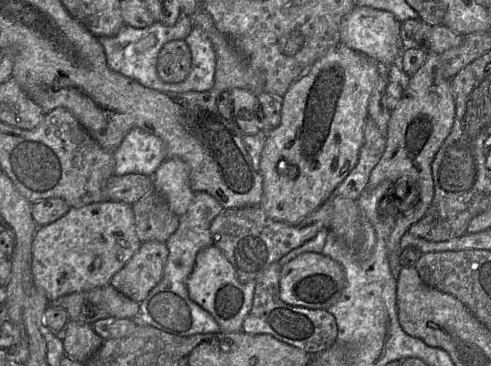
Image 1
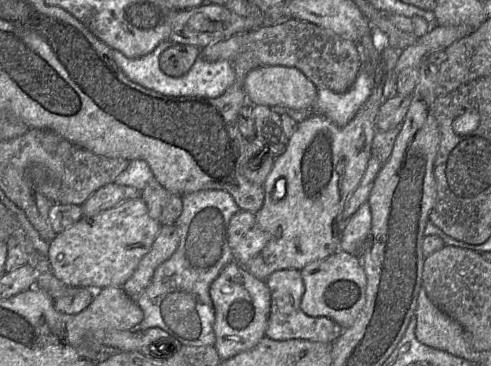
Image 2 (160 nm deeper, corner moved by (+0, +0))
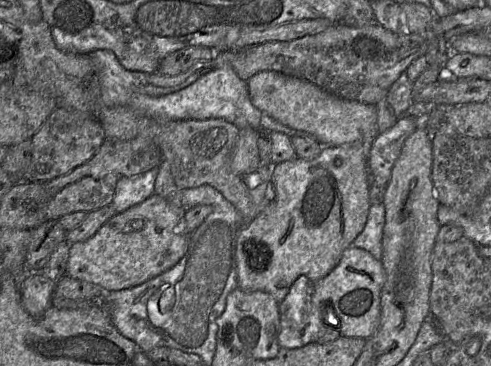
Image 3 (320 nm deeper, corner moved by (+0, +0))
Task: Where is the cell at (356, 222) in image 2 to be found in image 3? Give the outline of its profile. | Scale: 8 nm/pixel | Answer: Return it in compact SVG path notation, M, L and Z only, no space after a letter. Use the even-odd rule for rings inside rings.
M371 204L366 225L351 246L368 251L376 259L382 255L382 235L385 224L383 204Z

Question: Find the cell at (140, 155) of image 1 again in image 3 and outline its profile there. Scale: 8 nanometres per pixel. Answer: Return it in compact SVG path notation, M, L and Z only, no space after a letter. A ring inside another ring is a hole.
M153 168L140 175L120 178L117 181L112 201L116 214L145 201L153 195L158 172L158 168Z

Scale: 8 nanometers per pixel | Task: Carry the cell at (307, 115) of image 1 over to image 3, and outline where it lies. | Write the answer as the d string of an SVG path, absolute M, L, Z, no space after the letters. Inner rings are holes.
M362 143L342 146L323 146L320 154L312 160L304 160L296 157L293 160L273 165L272 186L274 199L255 218L245 221L244 226L242 226L238 233L235 254L238 288L246 292L266 292L280 303L288 294L290 287L299 276L306 276L314 283L327 276L336 267L344 250L352 245L356 237L363 231L367 222L370 209L370 196L368 190L368 156L370 149L370 144ZM266 257L268 258L268 263L265 266L265 264L262 264L262 260Z

